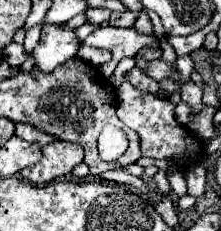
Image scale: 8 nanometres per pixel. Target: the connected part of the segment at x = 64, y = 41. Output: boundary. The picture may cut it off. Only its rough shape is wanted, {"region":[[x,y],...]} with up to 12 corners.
{"region":[[45,27],[31,57],[51,73],[73,59],[73,31]]}

